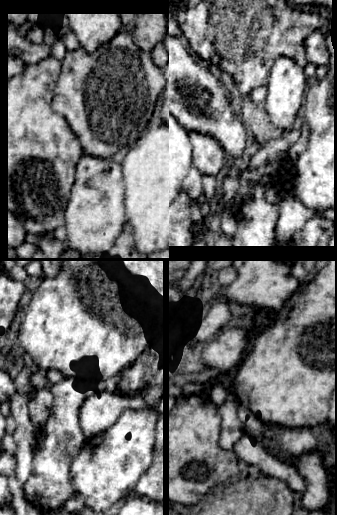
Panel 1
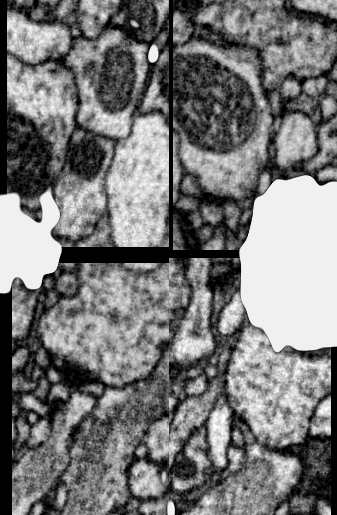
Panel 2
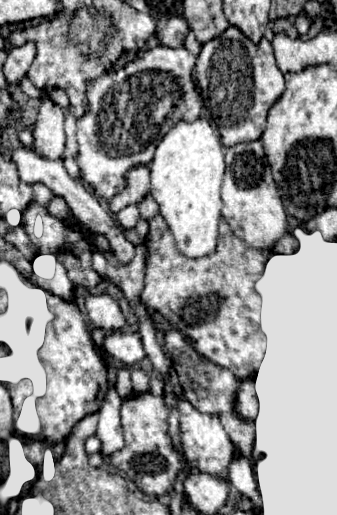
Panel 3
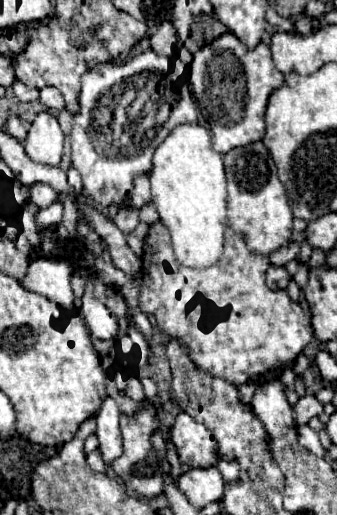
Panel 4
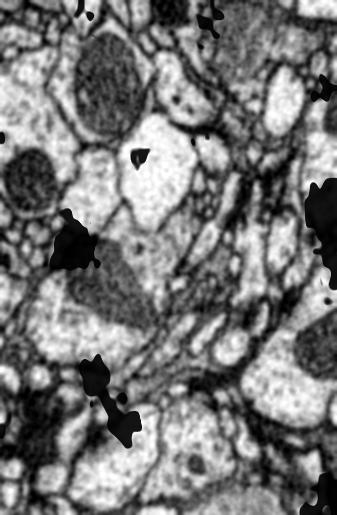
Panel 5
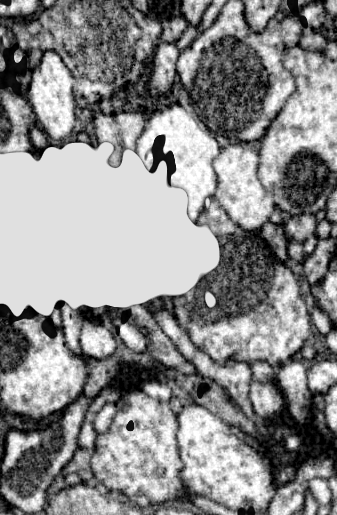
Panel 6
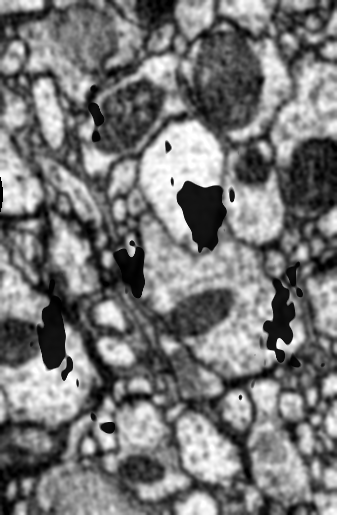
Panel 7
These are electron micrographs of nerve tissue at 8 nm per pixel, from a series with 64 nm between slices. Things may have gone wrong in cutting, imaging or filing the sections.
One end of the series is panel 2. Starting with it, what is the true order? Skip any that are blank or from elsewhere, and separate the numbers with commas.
2, 4, 3, 7, 1, 5, 6

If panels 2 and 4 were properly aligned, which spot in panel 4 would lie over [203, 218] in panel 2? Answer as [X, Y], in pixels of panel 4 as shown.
[134, 232]

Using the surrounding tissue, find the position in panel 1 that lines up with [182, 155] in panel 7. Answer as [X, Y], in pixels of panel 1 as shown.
[160, 167]

